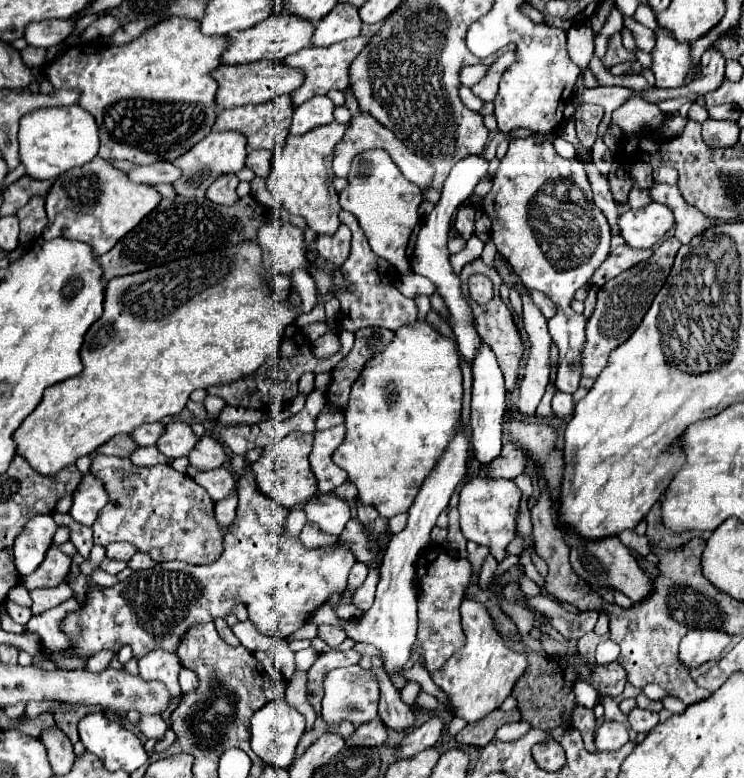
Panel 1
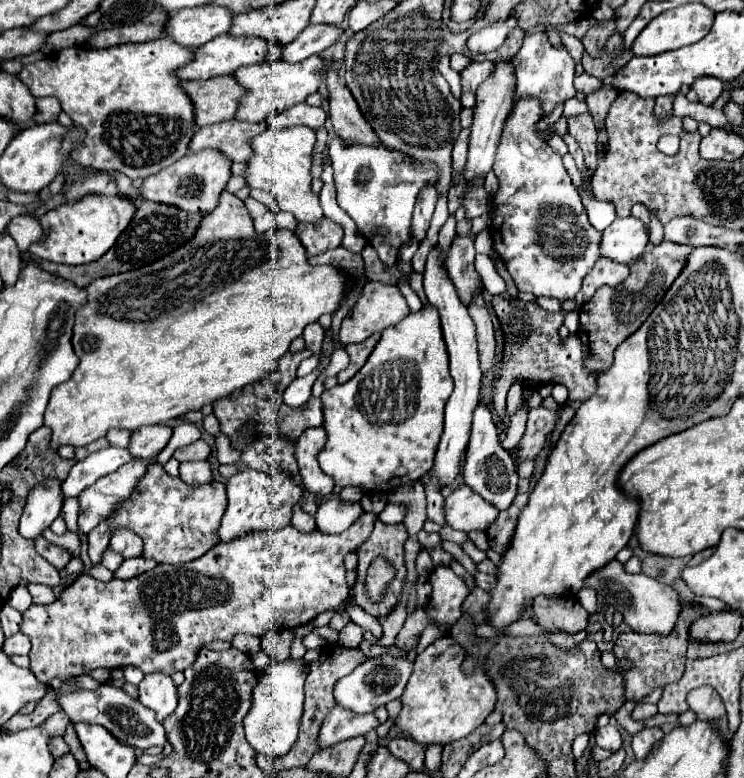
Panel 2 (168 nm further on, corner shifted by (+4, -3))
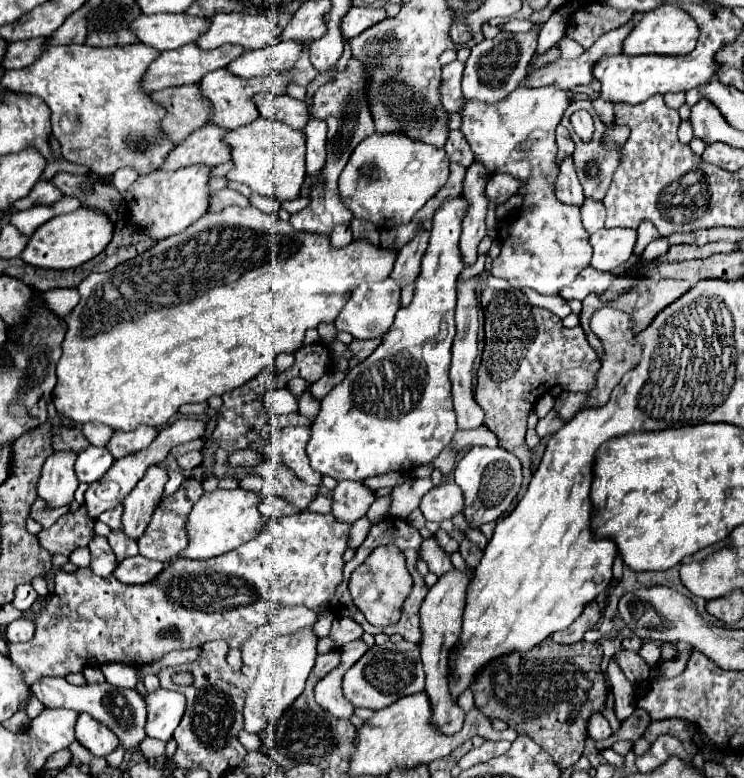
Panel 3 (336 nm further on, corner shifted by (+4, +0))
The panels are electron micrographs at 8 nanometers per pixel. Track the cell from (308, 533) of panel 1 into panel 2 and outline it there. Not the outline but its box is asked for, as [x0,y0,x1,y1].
[292,504,316,532]

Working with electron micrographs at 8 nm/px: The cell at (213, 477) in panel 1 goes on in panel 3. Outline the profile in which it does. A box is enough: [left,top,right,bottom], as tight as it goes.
[178,451,202,469]

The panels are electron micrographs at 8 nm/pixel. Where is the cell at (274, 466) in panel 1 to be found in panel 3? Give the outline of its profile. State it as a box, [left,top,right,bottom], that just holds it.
[166,489,262,563]

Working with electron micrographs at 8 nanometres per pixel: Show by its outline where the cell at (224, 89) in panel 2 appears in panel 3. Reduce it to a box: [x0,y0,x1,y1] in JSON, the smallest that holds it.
[152,85,212,143]

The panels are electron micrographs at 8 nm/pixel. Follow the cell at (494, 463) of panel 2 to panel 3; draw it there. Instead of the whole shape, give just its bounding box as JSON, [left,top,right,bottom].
[454,447,522,529]

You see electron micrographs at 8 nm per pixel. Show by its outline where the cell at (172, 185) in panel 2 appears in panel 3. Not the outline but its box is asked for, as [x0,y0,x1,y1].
[126,165,210,243]

